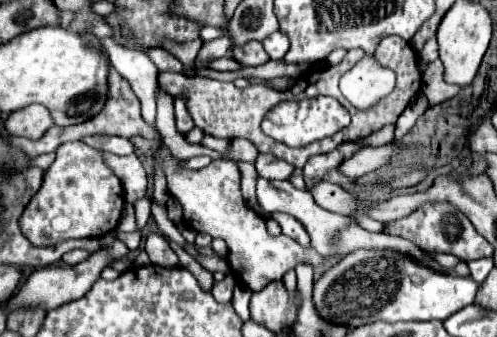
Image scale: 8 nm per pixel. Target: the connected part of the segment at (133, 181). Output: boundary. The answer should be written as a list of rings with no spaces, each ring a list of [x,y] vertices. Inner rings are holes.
[[[105,154],[105,160],[107,160],[109,168],[123,182],[125,200],[129,204],[135,204],[139,198],[145,196],[145,192],[147,192],[147,174],[145,174],[145,168],[143,168],[137,154],[131,154],[131,156]]]

